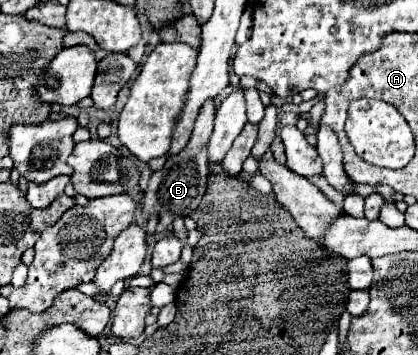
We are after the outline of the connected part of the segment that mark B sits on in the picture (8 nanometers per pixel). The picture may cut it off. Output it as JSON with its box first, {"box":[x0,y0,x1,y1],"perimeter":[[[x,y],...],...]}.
{"box":[143,99,215,231],"perimeter":[[[209,99],[209,103],[205,103],[205,107],[201,107],[199,117],[195,121],[195,129],[191,133],[189,143],[185,145],[185,149],[177,155],[171,155],[165,163],[165,167],[161,171],[155,171],[149,179],[149,187],[143,193],[143,213],[149,217],[153,213],[159,215],[159,225],[157,231],[165,231],[175,215],[179,213],[179,217],[187,217],[191,215],[191,211],[197,209],[197,205],[201,203],[203,195],[205,195],[205,185],[207,185],[207,169],[209,169],[209,159],[205,155],[207,151],[207,143],[209,143],[209,135],[213,133],[213,119],[215,119],[215,101]]]}

